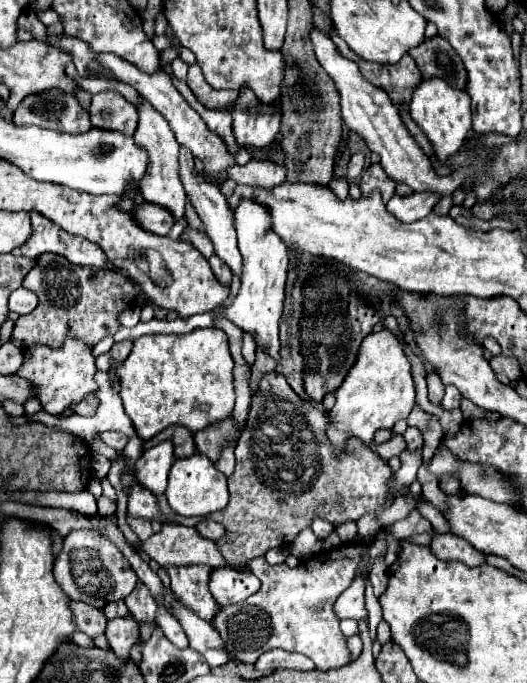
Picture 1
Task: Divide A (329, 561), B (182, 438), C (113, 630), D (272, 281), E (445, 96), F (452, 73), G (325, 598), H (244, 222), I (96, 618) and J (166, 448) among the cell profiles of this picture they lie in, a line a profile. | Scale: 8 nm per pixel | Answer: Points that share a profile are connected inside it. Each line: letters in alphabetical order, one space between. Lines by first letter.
A G
B
C
D H
E
F
I
J

